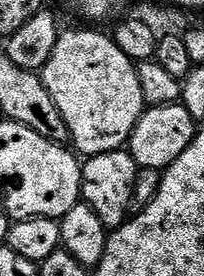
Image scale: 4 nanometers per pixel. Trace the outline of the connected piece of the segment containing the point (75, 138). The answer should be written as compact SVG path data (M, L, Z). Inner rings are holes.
M62 30L57 37L55 53L51 53L51 61L47 61L39 74L47 93L51 93L51 101L55 101L55 109L63 117L65 127L69 130L69 139L78 156L90 157L122 150L147 110L143 88L137 76L137 64L127 57L127 53L123 53L123 49L119 49L119 45L115 45L108 34Z

